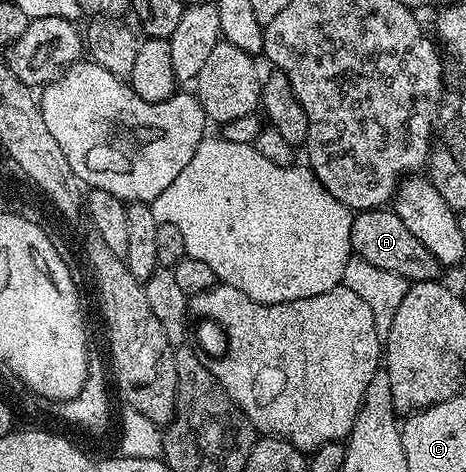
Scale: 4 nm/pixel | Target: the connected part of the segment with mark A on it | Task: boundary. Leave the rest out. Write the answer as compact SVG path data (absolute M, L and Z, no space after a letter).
M392 209L356 212L351 225L351 245L356 258L375 265L375 269L387 269L387 273L395 273L410 283L436 280L440 276L437 274L443 271L435 253L431 253L431 249L427 249L427 245L399 221L397 212Z

